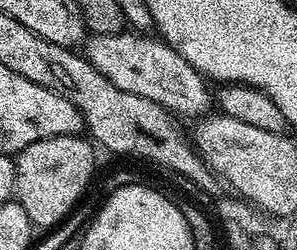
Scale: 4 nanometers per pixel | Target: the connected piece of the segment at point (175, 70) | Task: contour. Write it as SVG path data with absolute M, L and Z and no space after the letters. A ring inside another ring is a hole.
M133 30L99 32L85 41L84 55L92 67L104 74L108 82L112 82L112 86L128 90L128 94L140 94L140 98L156 102L171 114L179 112L182 116L201 118L211 111L211 85L202 73L196 71L172 45L161 38Z

